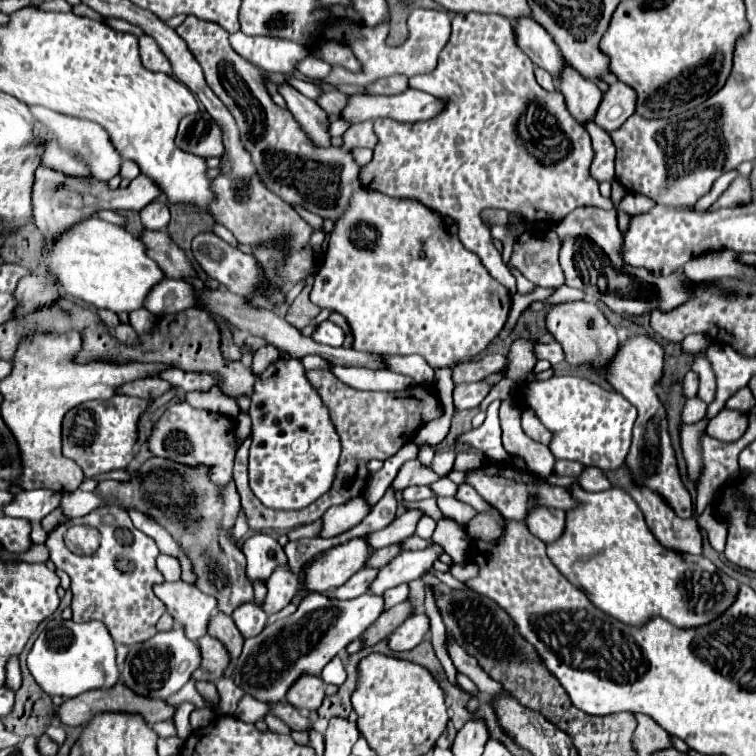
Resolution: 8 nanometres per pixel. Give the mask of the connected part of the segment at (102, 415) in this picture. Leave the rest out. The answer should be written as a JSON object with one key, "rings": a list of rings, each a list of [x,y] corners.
{"rings":[[[112,396],[110,400],[92,400],[72,408],[62,426],[64,456],[72,458],[78,466],[82,466],[86,478],[110,472],[110,470],[126,470],[134,460],[134,446],[138,442],[138,422],[144,410],[150,406],[150,400],[132,398],[132,396]]]}

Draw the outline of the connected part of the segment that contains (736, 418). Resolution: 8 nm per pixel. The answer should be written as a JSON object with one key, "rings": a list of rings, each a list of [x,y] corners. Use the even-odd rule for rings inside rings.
{"rings":[[[722,408],[718,416],[710,420],[706,434],[722,442],[732,442],[732,440],[738,440],[746,432],[746,428],[748,428],[748,414],[730,410],[730,408]]]}

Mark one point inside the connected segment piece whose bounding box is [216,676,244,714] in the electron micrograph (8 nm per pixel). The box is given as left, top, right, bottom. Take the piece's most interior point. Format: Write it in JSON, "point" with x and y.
{"point":[229,693]}

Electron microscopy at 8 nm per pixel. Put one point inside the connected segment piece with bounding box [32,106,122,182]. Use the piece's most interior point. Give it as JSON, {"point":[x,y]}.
{"point":[86,137]}

